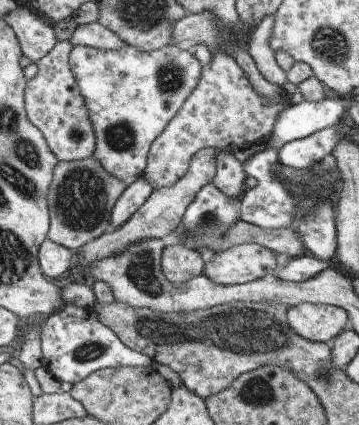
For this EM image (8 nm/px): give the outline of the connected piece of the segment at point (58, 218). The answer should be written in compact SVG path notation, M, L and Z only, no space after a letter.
M94 157L73 161L58 160L46 189L49 219L47 240L74 253L109 231L110 211L124 189L124 183L114 175L106 173Z

